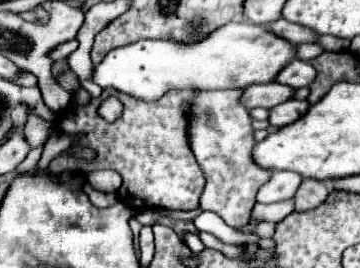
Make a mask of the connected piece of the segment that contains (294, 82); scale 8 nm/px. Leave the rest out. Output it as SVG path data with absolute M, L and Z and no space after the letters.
M292 60L292 62L288 62L282 70L280 70L280 74L276 76L276 82L280 82L280 84L286 84L286 86L290 86L290 88L302 88L302 86L308 86L310 82L312 82L312 78L316 76L314 74L316 70L308 64L308 62L302 62L302 60Z

